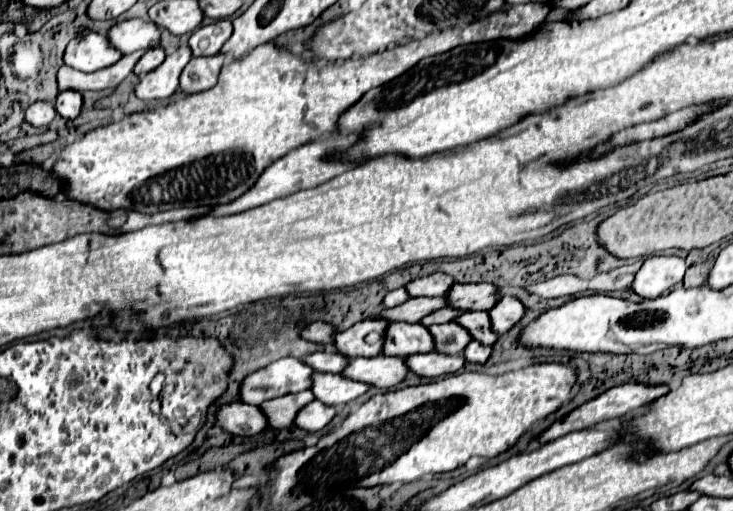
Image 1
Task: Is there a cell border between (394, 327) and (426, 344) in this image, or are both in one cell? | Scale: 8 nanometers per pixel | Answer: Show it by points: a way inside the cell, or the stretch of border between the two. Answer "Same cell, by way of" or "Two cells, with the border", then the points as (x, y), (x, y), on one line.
Same cell, by way of (425, 335)

